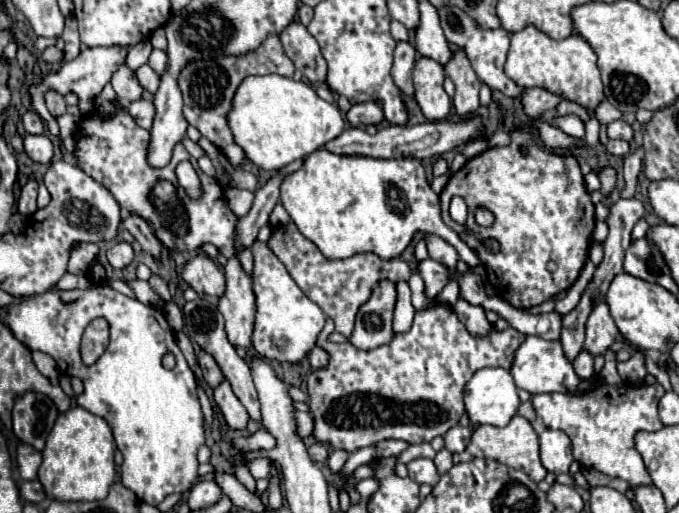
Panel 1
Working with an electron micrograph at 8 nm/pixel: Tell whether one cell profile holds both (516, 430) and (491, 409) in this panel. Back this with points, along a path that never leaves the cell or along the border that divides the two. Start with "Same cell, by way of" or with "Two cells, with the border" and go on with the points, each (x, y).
Two cells, with the border (476, 427), (479, 425), (504, 427), (510, 423), (510, 420), (512, 420), (514, 416), (517, 415)

